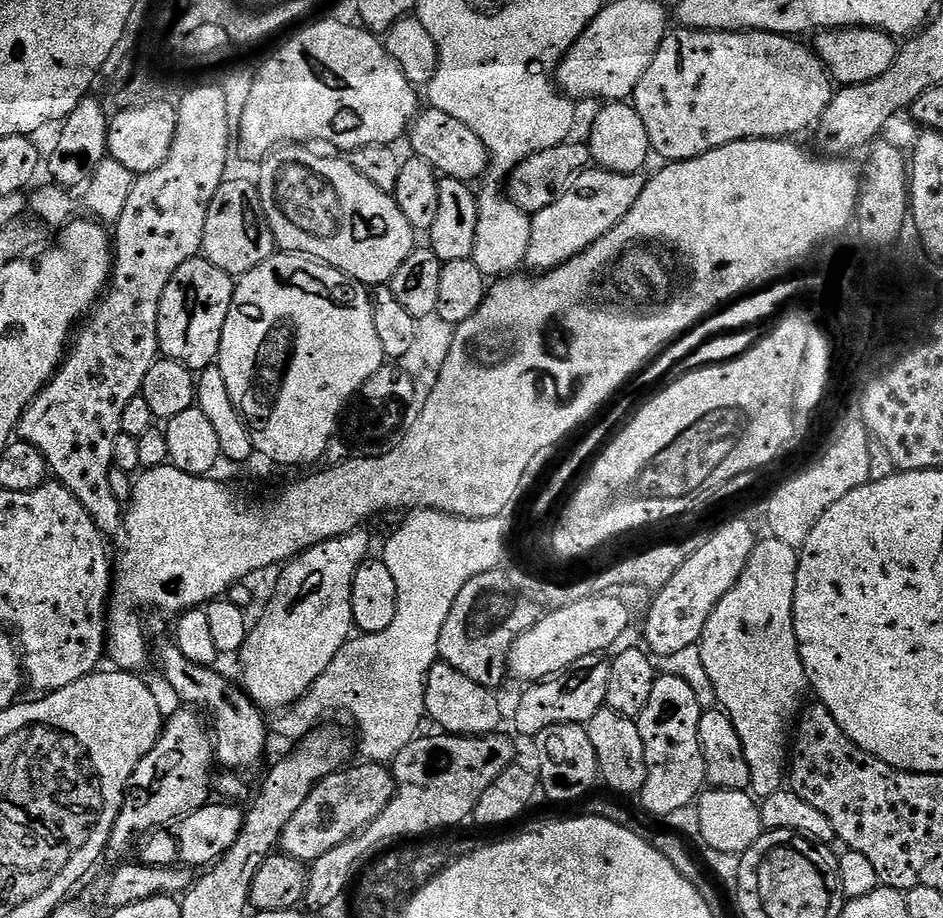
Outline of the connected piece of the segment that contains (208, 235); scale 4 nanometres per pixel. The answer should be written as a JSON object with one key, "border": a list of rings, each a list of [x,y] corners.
{"border":[[[225,179],[214,194],[210,210],[206,214],[203,259],[209,260],[218,270],[226,270],[233,278],[245,276],[250,270],[262,266],[277,251],[276,239],[268,225],[262,206],[260,189],[248,180]]]}

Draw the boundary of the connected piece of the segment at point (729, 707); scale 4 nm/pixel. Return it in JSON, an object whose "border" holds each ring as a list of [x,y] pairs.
{"border":[[[771,538],[761,539],[742,570],[742,578],[738,578],[738,582],[726,594],[726,598],[722,598],[722,602],[716,604],[716,609],[710,614],[710,618],[700,635],[699,645],[702,663],[706,668],[706,673],[710,676],[710,682],[713,683],[714,690],[717,692],[719,707],[728,713],[728,716],[734,722],[734,730],[738,730],[738,738],[742,738],[742,750],[746,753],[746,762],[750,766],[750,782],[752,783],[750,792],[756,798],[769,796],[785,787],[786,769],[790,764],[790,733],[793,731],[802,711],[802,705],[805,703],[804,692],[806,693],[808,688],[808,679],[804,673],[802,658],[796,641],[796,631],[794,630],[794,590],[796,589],[796,571],[799,565],[800,558],[797,549],[786,546],[786,542],[778,542]]]}

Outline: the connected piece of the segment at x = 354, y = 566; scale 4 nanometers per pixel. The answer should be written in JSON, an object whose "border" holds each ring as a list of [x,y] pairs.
{"border":[[[364,530],[349,532],[346,536],[339,536],[333,540],[322,542],[318,546],[308,548],[305,552],[301,552],[294,560],[288,561],[284,572],[276,580],[276,589],[272,592],[272,601],[264,608],[264,613],[260,616],[260,621],[255,621],[254,626],[249,627],[248,637],[238,653],[240,659],[240,680],[238,679],[239,687],[244,689],[244,693],[252,698],[261,709],[269,710],[268,708],[276,708],[272,710],[283,710],[292,704],[295,700],[300,700],[310,690],[310,686],[322,674],[322,670],[326,670],[326,666],[330,666],[330,662],[334,662],[334,654],[338,654],[338,650],[342,650],[342,646],[353,635],[354,625],[352,622],[352,607],[350,606],[350,598],[352,597],[352,587],[354,586],[354,574],[358,570],[358,566],[369,559],[370,552],[368,547],[372,544],[370,537],[364,533]]]}

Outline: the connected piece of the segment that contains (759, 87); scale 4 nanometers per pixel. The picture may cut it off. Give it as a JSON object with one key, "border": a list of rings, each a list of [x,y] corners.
{"border":[[[673,27],[664,36],[662,46],[658,46],[658,54],[654,54],[654,62],[650,62],[646,74],[642,74],[630,103],[636,109],[638,118],[642,118],[642,126],[646,126],[646,138],[650,138],[650,146],[655,155],[661,156],[661,161],[675,162],[677,160],[693,160],[710,150],[718,150],[730,142],[739,140],[778,140],[792,138],[795,132],[804,132],[815,125],[823,117],[828,103],[834,95],[834,81],[827,68],[820,61],[811,47],[808,48],[799,39],[790,36],[779,36],[773,32],[707,32],[693,28]]]}

